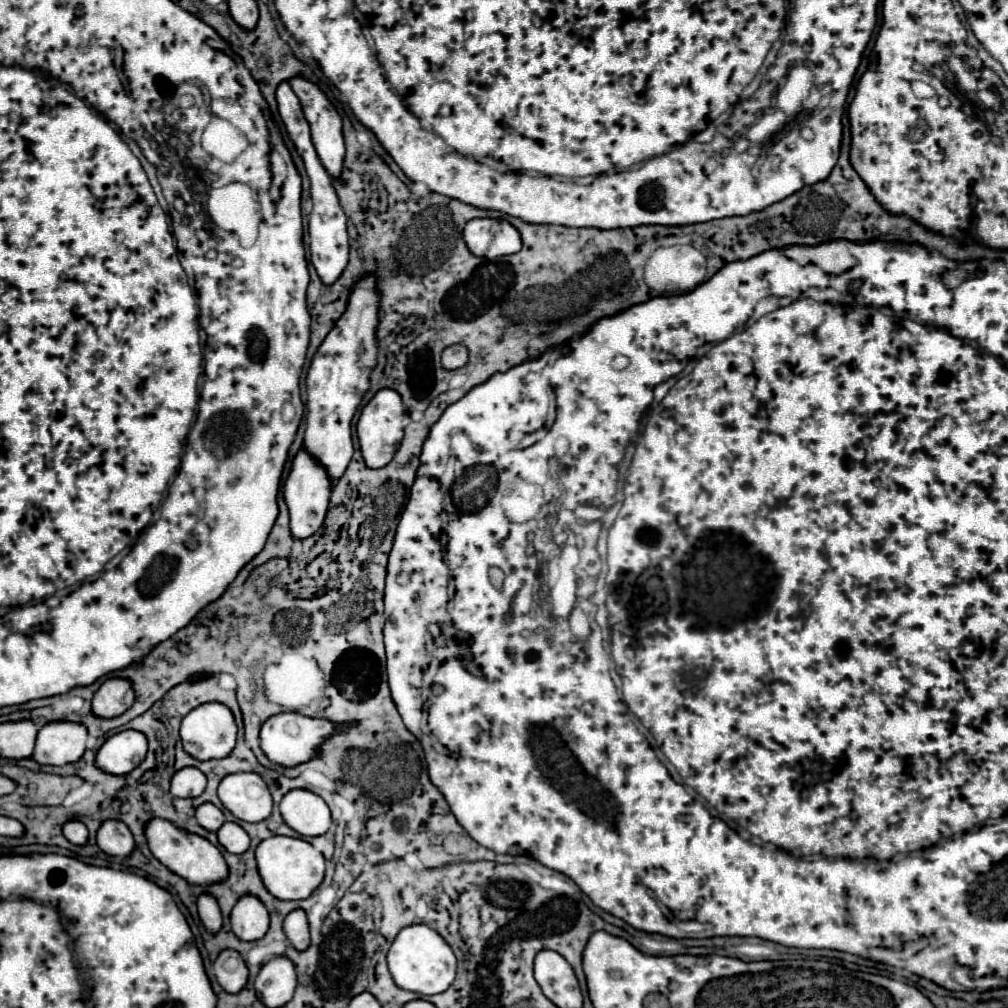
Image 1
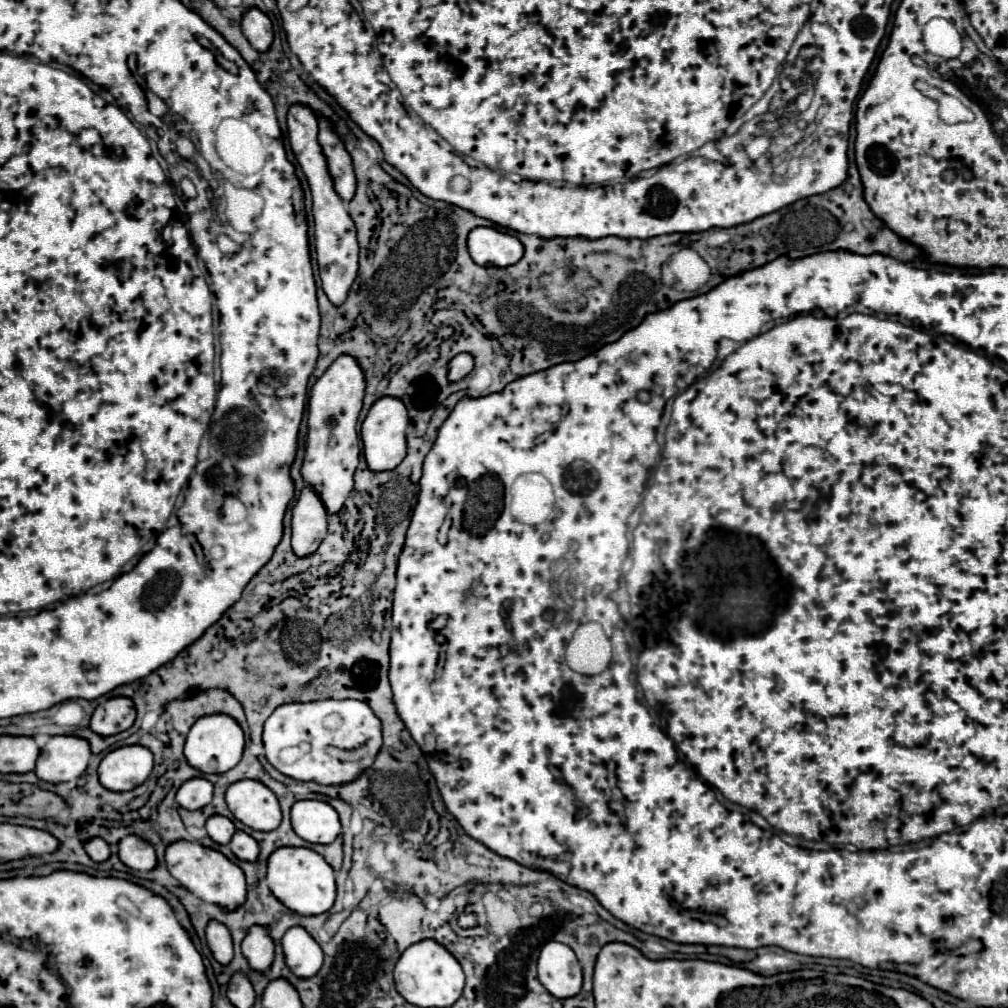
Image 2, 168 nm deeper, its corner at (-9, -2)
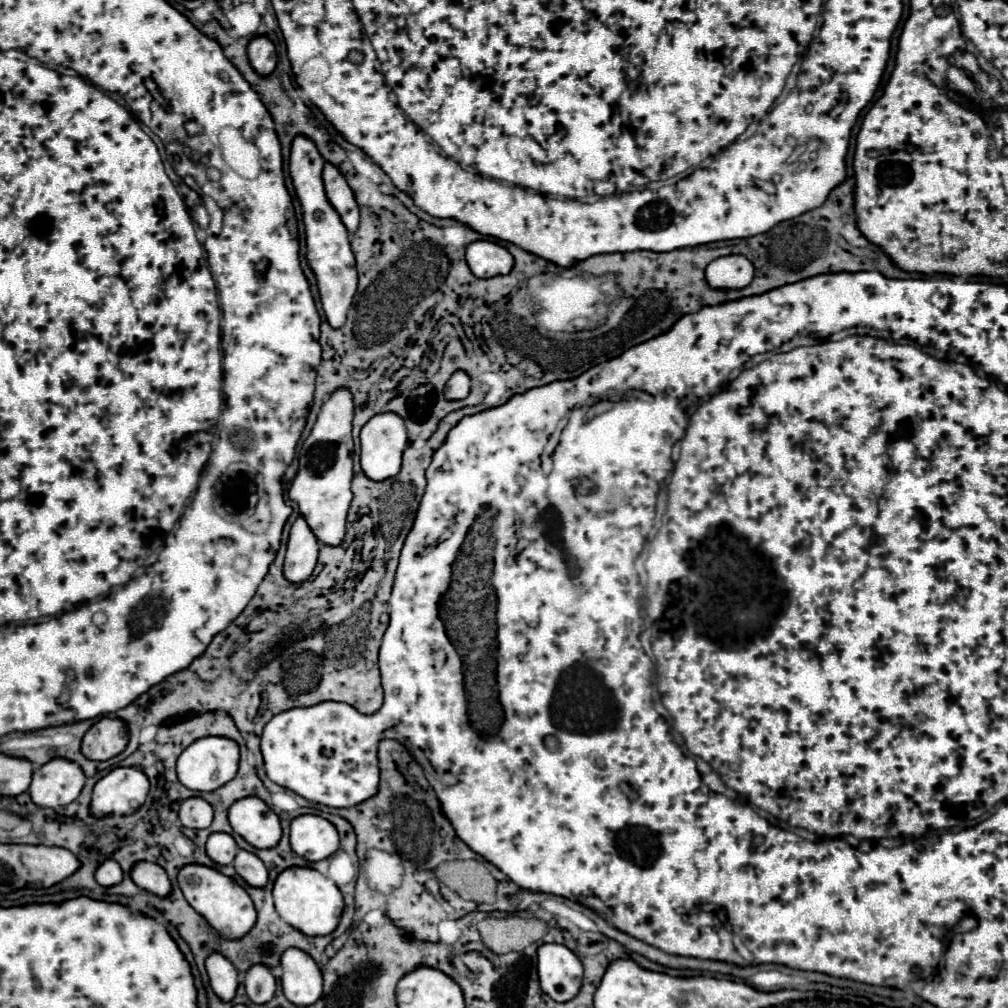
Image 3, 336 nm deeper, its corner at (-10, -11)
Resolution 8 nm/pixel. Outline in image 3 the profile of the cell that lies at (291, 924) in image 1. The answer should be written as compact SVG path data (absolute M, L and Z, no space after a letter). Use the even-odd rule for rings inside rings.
M287 948L281 956L281 986L297 1006L311 1006L323 992L323 978L317 962L299 948Z

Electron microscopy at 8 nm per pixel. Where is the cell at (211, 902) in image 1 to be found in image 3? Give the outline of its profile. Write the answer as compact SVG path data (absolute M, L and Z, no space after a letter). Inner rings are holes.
M211 952L205 962L205 968L215 994L225 1002L233 1000L239 984L239 972L235 970L235 966L221 952Z

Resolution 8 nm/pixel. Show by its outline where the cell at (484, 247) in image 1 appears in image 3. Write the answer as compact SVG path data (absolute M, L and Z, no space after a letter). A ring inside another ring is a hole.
M477 240L467 246L467 264L475 276L491 278L509 274L513 268L513 256L495 242Z

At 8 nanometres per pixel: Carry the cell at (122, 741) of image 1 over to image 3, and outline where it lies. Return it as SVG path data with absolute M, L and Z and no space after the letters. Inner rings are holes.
M115 768L93 788L91 814L127 814L135 812L149 794L149 778L137 768Z

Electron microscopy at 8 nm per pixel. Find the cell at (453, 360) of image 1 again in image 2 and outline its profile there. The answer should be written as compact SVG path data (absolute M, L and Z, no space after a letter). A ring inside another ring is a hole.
M460 353L456 355L452 361L450 361L450 367L448 367L448 379L450 381L460 381L464 379L474 367L474 359L470 353Z

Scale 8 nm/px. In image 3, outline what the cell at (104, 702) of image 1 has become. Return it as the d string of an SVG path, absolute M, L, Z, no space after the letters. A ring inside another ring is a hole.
M101 718L95 722L81 744L81 750L91 760L109 760L125 750L129 742L129 728L119 718Z

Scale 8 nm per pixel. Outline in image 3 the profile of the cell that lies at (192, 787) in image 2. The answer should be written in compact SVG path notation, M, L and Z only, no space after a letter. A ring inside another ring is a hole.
M187 798L181 802L179 820L187 828L209 828L213 820L213 808L203 798Z

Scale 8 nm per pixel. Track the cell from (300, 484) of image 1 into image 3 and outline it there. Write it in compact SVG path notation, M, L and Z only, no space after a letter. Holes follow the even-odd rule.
M299 516L291 526L291 534L287 542L287 554L285 554L285 566L283 566L285 578L295 584L305 582L317 564L319 548L321 548L321 542L311 532L305 518Z

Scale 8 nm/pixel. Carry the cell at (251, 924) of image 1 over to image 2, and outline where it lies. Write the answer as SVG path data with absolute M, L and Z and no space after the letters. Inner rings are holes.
M262 925L250 927L246 939L242 941L242 953L254 971L266 973L274 961L274 941L268 929Z

